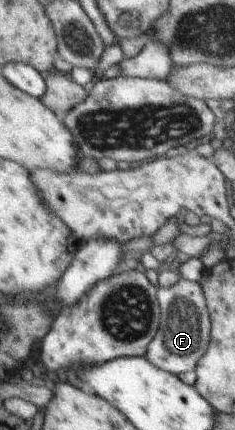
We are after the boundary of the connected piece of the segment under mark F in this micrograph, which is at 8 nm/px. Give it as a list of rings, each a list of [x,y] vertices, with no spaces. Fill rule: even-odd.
[[[180,278],[168,288],[158,286],[157,299],[161,308],[160,328],[148,345],[145,357],[154,366],[176,376],[194,373],[201,356],[207,351],[211,335],[211,320],[203,286]]]

